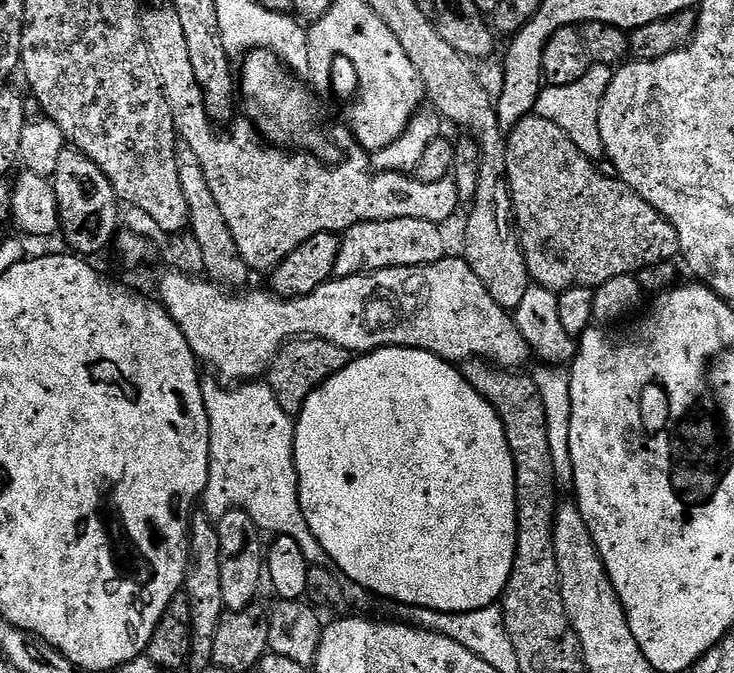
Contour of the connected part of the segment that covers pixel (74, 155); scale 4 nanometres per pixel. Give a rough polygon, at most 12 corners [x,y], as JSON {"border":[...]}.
{"border":[[70,146],[50,183],[69,249],[91,256],[119,231],[106,174]]}

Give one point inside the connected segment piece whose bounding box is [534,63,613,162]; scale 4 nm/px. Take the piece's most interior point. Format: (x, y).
(574, 109)

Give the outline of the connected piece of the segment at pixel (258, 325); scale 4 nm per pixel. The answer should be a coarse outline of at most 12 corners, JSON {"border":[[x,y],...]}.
{"border":[[459,255],[286,300],[168,270],[197,361],[263,377],[293,338],[523,369],[509,309]]}

